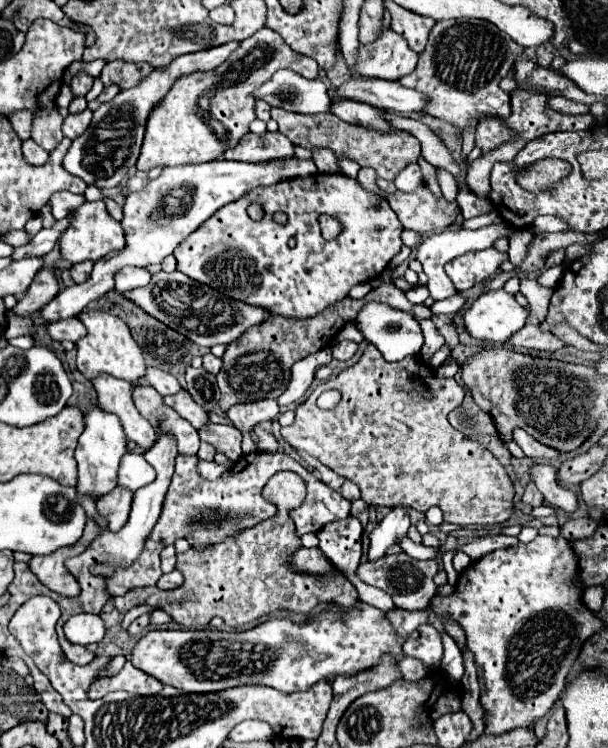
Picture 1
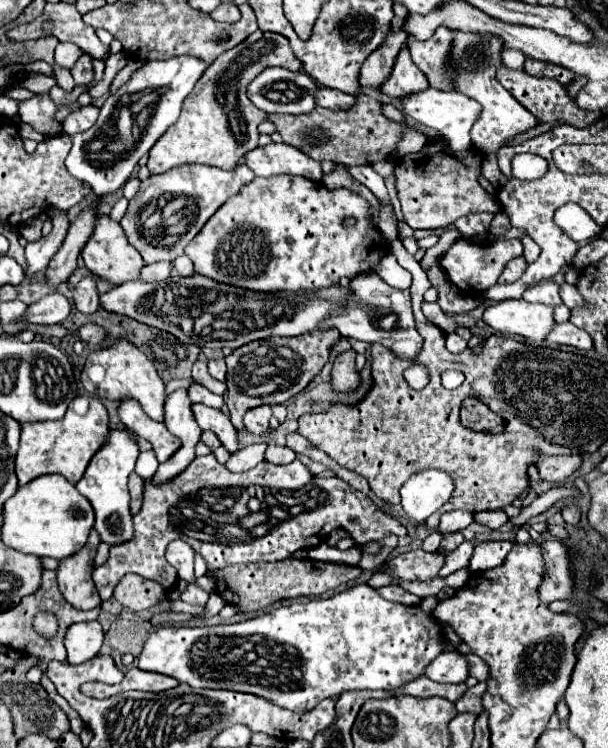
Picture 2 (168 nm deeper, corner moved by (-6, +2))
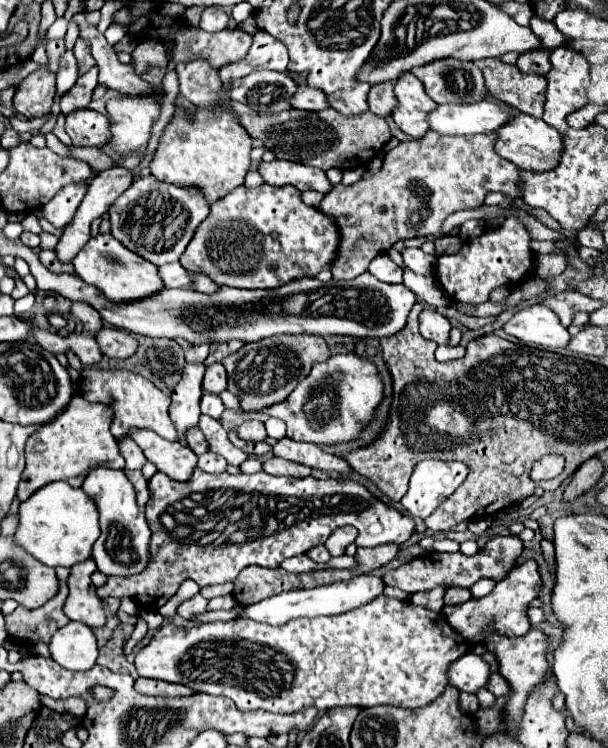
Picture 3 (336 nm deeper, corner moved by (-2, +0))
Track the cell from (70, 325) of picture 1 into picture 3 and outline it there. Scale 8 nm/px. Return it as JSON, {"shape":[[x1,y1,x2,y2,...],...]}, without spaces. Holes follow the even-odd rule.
{"shape":[[104,327,96,339,102,353,112,359,128,359,136,353,138,347,136,337,132,333,116,327]]}

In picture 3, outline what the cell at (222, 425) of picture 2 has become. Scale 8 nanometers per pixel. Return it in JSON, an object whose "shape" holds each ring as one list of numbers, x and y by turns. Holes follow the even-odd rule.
{"shape":[[200,415,200,425,198,425,208,441,208,449,212,453,218,453,222,455,230,465,234,467,240,467,240,463,244,463,248,459,248,455,240,449,236,449,230,439,228,439,228,433,226,429,220,425,220,421,208,417,208,415]]}

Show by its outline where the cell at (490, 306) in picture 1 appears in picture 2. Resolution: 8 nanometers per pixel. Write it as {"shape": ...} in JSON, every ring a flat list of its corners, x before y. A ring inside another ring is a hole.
{"shape":[[506,299,484,309,484,323,502,335,520,335,542,341,554,325,552,307,528,303,524,299]]}

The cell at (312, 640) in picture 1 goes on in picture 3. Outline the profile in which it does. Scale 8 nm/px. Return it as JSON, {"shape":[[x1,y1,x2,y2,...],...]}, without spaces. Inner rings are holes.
{"shape":[[386,595,372,603,336,617,300,617,282,627,272,627,252,619,236,619,226,623,200,623,192,627,178,627,164,623,146,647,136,653,134,665,140,677,160,679,168,683,182,683,200,693,224,695,236,703,240,711,264,709,272,713,294,713,306,707,328,711,334,707,374,707,394,705,404,709,418,709,430,705,442,695,448,685,448,667,460,655,466,655,470,645,444,619,442,613,428,611,398,601]]}

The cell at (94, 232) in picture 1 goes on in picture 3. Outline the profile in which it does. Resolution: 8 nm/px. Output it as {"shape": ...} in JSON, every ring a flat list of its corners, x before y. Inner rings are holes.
{"shape":[[110,233,90,237,88,243,80,249,80,253,72,259,76,275,86,283,98,287,104,297,112,303,132,303,136,299,146,299,148,295,156,295,156,291,164,289,164,283,158,275,158,267,140,255,126,249,120,241,116,241]]}

